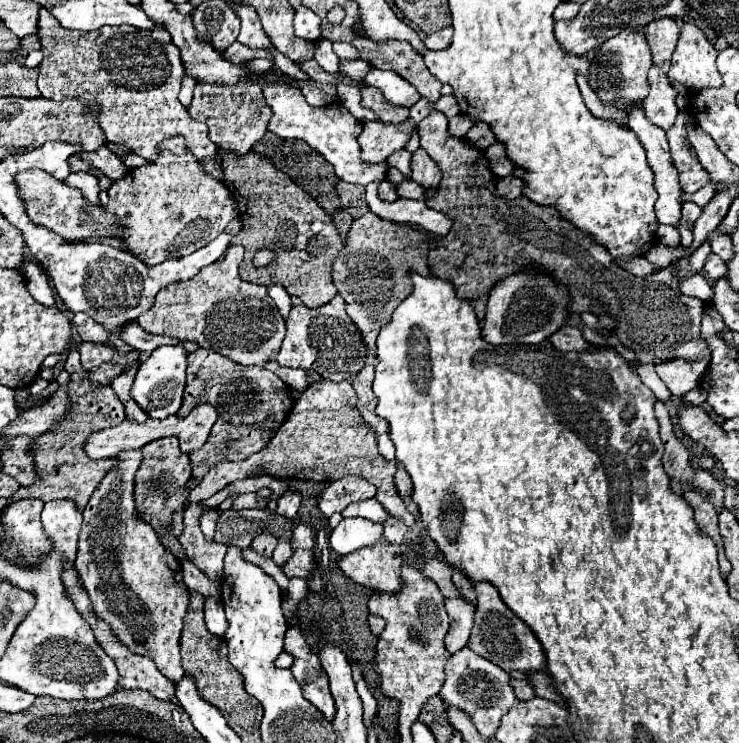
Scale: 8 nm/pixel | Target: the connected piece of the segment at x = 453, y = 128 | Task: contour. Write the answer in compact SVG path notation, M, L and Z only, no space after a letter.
M460 110L460 118L452 118L452 120L450 120L450 132L456 134L456 136L464 136L474 122L476 122L474 118L470 118L468 114L464 114L464 112Z

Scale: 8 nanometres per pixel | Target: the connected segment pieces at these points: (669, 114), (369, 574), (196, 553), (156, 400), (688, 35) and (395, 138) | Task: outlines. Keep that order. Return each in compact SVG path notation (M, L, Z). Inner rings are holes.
M654 64L648 72L650 80L650 94L644 98L642 106L646 110L646 116L660 128L668 130L678 114L676 108L676 98L678 90L672 86L672 80ZM660 114L660 116L654 116Z
M386 538L342 556L338 566L354 582L370 590L376 588L386 594L396 594L402 588L402 552L398 546L386 542Z
M194 502L184 510L184 532L178 540L186 548L188 560L192 560L210 580L220 582L224 578L226 548L204 540L200 530L200 516L204 512L208 512L208 508L204 508L200 502Z
M182 344L156 348L150 354L150 358L146 358L140 364L140 370L138 370L134 386L132 386L132 398L152 418L168 418L168 416L176 414L182 406L182 396L184 396L184 388L186 388L186 368L188 368L188 352L184 350Z
M686 20L680 22L680 40L674 50L668 76L690 90L708 86L718 88L722 84L720 72L716 70L718 50L696 24Z
M408 118L400 124L384 124L382 120L366 120L362 134L358 136L360 148L362 148L362 160L364 162L384 162L392 152L402 150L412 132L416 130L416 124Z

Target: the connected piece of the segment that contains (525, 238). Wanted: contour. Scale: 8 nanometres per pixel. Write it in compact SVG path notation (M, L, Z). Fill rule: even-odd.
M432 110L430 116L418 124L418 134L420 146L442 170L442 180L426 206L454 220L452 230L432 246L428 266L432 274L452 280L460 298L472 300L488 292L498 278L512 274L518 266L538 262L540 268L554 270L558 278L570 282L574 312L590 312L594 306L604 308L604 314L616 322L616 338L636 354L640 364L662 364L674 358L710 362L710 350L700 336L704 302L680 292L680 282L704 268L704 260L712 252L710 242L704 242L692 256L652 276L638 278L620 268L594 236L562 218L554 206L538 206L526 196L518 196L514 202L498 198L498 176L490 168L486 152L466 138L454 138L448 132L448 118L442 112Z

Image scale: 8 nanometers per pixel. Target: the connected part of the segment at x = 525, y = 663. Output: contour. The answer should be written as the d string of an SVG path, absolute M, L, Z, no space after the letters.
M476 582L476 618L472 636L468 640L468 648L472 648L482 658L494 662L506 672L522 670L522 672L536 672L546 670L546 654L540 646L534 632L528 628L526 622L522 622L500 598L498 590L490 582Z

